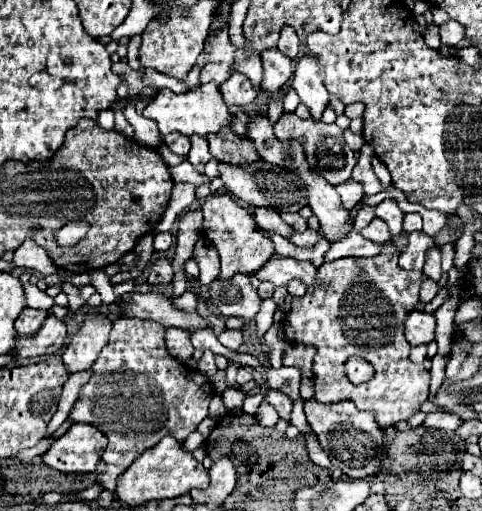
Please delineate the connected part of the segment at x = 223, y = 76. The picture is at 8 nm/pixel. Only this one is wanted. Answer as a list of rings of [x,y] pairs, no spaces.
[[[228,28],[222,30],[214,40],[208,38],[204,48],[208,50],[210,62],[200,72],[200,82],[222,84],[232,74],[232,64],[234,64],[234,54],[236,54],[236,48],[228,40]]]

